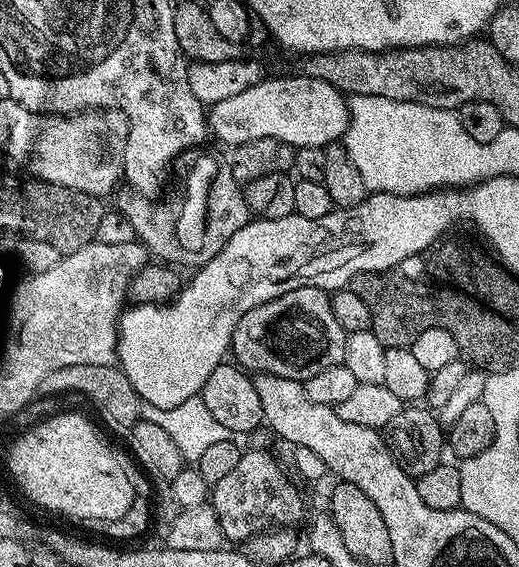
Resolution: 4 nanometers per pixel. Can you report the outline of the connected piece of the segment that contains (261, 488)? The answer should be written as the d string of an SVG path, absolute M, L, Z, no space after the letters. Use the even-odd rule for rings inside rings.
M248 448L229 475L210 486L209 503L217 511L224 538L231 543L246 543L259 533L280 527L298 526L303 517L303 497L299 489L283 474L283 469L266 448Z

